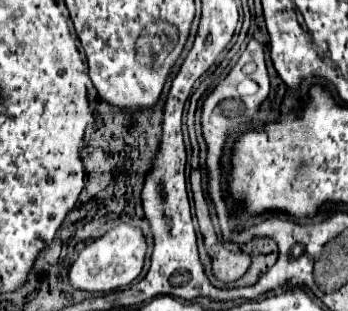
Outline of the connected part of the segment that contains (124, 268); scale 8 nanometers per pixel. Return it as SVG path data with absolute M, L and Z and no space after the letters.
M122 223L114 229L110 229L104 237L96 239L88 247L82 249L82 253L76 257L76 261L70 265L68 281L74 289L90 291L90 293L110 293L118 287L130 285L142 271L146 255L146 241L134 225Z

